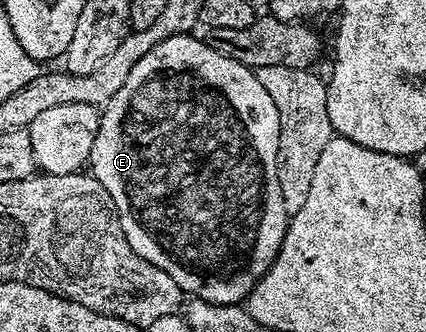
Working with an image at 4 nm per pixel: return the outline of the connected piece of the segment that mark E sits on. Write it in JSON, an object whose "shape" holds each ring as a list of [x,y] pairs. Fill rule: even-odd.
{"shape":[[[191,33],[175,34],[162,40],[134,68],[130,68],[130,76],[126,76],[126,84],[114,92],[114,96],[103,107],[100,115],[100,127],[94,140],[92,157],[90,159],[90,173],[93,178],[110,192],[120,214],[122,232],[126,240],[130,240],[130,248],[142,256],[142,260],[150,260],[178,288],[192,298],[201,298],[210,304],[235,306],[243,303],[248,293],[258,284],[258,280],[274,264],[280,251],[282,240],[288,231],[289,214],[286,204],[282,200],[282,188],[278,188],[278,140],[280,139],[280,121],[278,108],[274,108],[274,100],[270,100],[270,92],[262,88],[256,79],[253,67],[238,64],[238,60],[230,60],[230,56],[222,56],[222,52],[214,52],[203,37],[192,38]]]}

